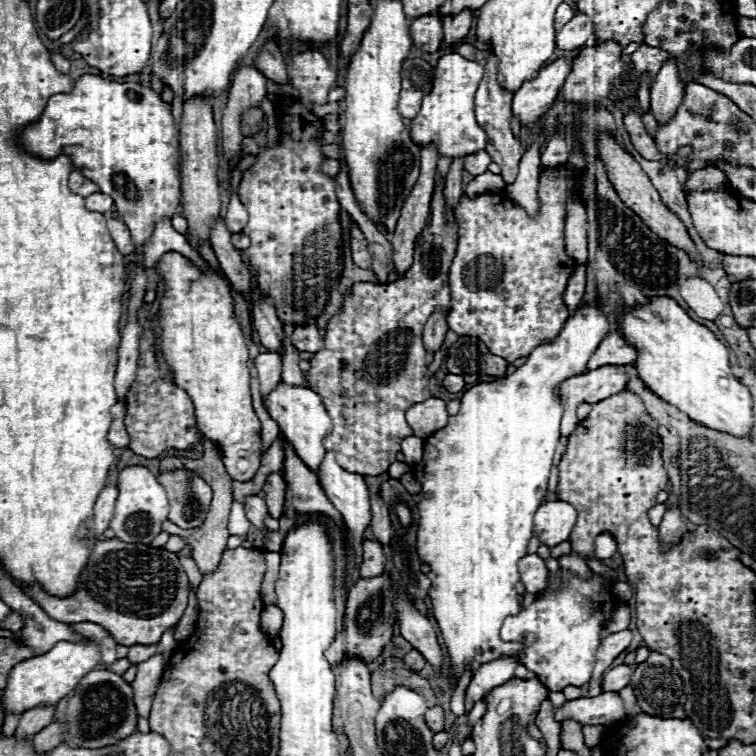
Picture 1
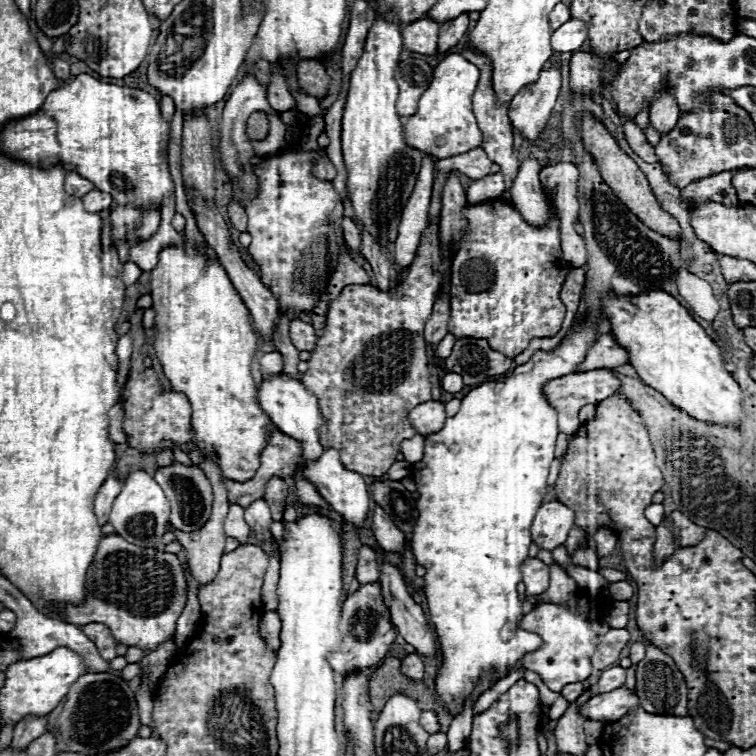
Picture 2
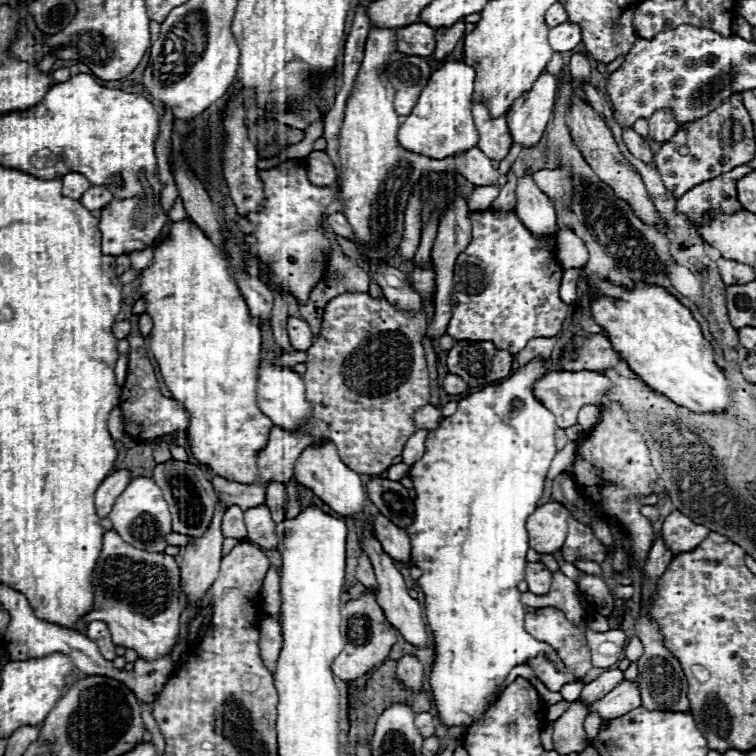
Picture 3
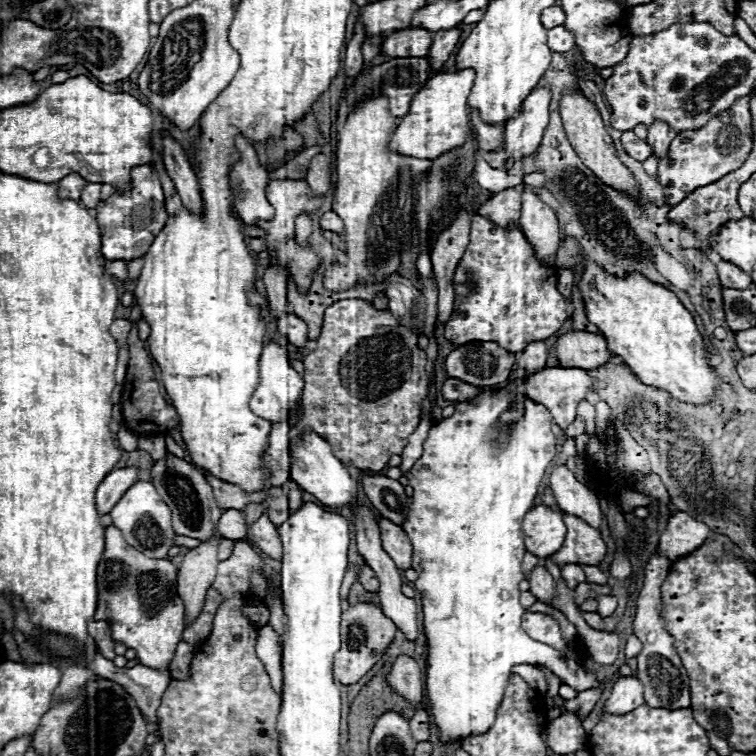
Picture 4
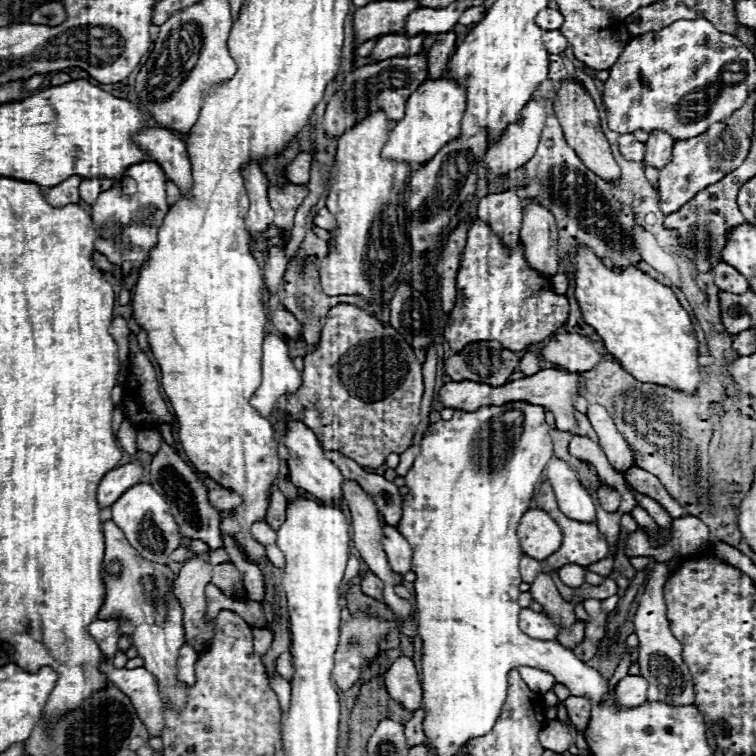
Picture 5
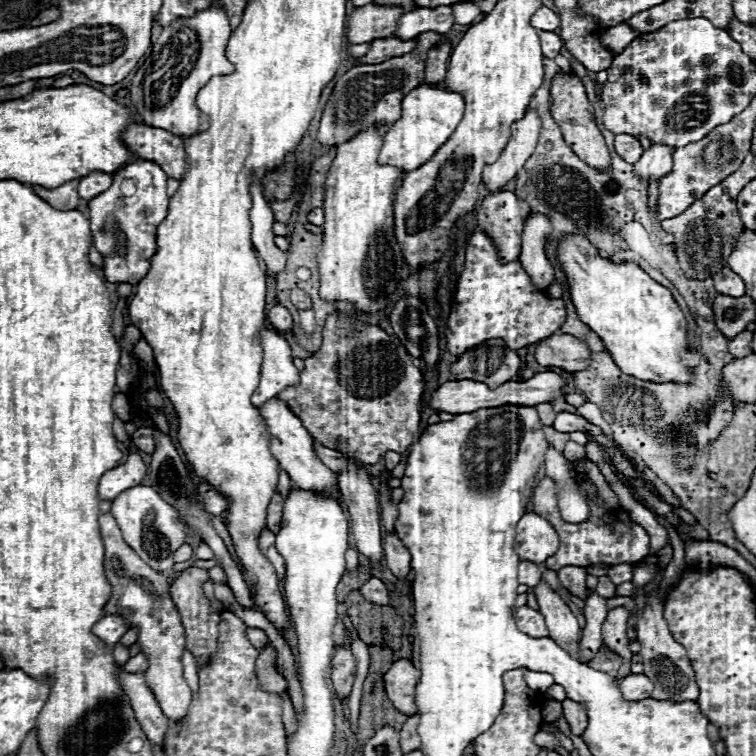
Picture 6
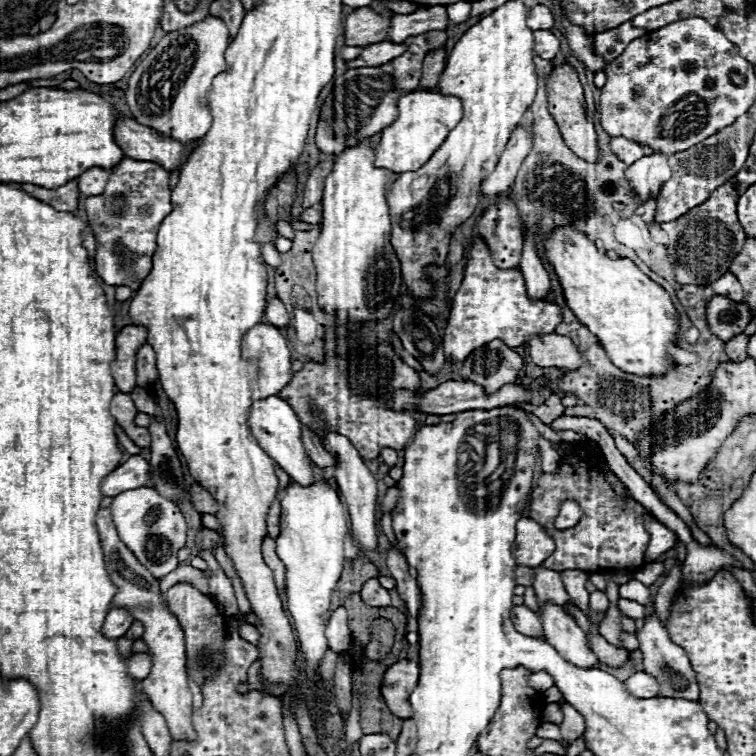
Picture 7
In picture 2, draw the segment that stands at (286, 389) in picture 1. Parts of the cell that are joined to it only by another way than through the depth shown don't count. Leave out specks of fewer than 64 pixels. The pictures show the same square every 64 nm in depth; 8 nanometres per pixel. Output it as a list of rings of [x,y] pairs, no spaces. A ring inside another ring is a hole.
[[[278,374],[270,380],[264,380],[260,386],[258,402],[260,402],[260,408],[270,416],[270,420],[280,428],[280,432],[288,434],[290,438],[294,438],[296,442],[302,444],[302,458],[304,460],[318,460],[322,456],[324,448],[320,446],[318,438],[320,438],[320,426],[326,424],[326,420],[320,414],[318,398],[314,394],[310,394],[302,386],[302,382],[292,380],[286,374]]]

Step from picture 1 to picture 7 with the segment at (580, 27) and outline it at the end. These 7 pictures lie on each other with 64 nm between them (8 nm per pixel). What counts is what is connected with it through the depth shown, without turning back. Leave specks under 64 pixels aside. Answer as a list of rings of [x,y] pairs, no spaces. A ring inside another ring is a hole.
[[[536,30],[536,54],[544,60],[552,60],[560,50],[560,40],[550,30]]]

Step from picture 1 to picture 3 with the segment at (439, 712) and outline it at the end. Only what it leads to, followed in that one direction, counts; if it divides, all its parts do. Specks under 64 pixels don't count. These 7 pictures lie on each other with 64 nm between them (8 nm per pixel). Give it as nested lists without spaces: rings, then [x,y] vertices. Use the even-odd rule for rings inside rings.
[[[422,712],[416,716],[416,726],[424,738],[434,734],[434,716],[430,712]]]

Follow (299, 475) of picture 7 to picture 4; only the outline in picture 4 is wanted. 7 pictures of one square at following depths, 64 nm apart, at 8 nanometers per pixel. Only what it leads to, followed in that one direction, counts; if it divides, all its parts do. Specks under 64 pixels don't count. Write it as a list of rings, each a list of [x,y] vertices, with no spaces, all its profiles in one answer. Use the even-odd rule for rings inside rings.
[[[306,432],[294,444],[292,450],[294,452],[292,452],[292,472],[290,472],[290,480],[294,480],[306,492],[314,494],[322,504],[326,504],[330,508],[344,508],[344,506],[352,506],[352,502],[360,496],[358,480],[354,480],[348,474],[348,470],[334,456],[332,446],[324,438],[320,438],[314,432]]]

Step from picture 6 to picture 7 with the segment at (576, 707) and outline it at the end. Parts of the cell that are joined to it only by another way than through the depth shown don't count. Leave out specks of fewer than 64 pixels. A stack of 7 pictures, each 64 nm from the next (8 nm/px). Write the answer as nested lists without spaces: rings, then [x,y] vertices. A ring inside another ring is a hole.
[[[568,702],[562,704],[562,710],[564,710],[564,722],[560,724],[560,732],[562,732],[564,740],[574,742],[576,738],[580,738],[580,736],[584,734],[584,728],[586,728],[584,718],[582,718],[582,714],[580,714],[572,704],[568,704]]]

